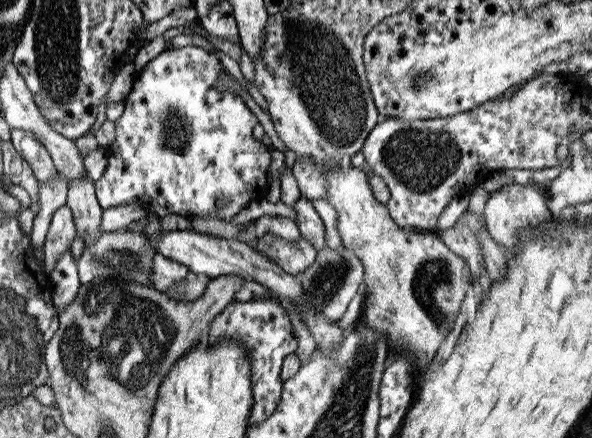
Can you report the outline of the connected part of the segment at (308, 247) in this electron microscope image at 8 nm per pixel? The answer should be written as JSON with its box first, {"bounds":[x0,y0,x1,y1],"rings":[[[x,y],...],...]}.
{"bounds":[254,233,316,277],"rings":[[[265,233],[255,242],[254,249],[285,273],[297,277],[315,262],[316,249],[306,237],[300,235],[295,241],[287,241],[279,236],[276,240],[275,236]]]}

